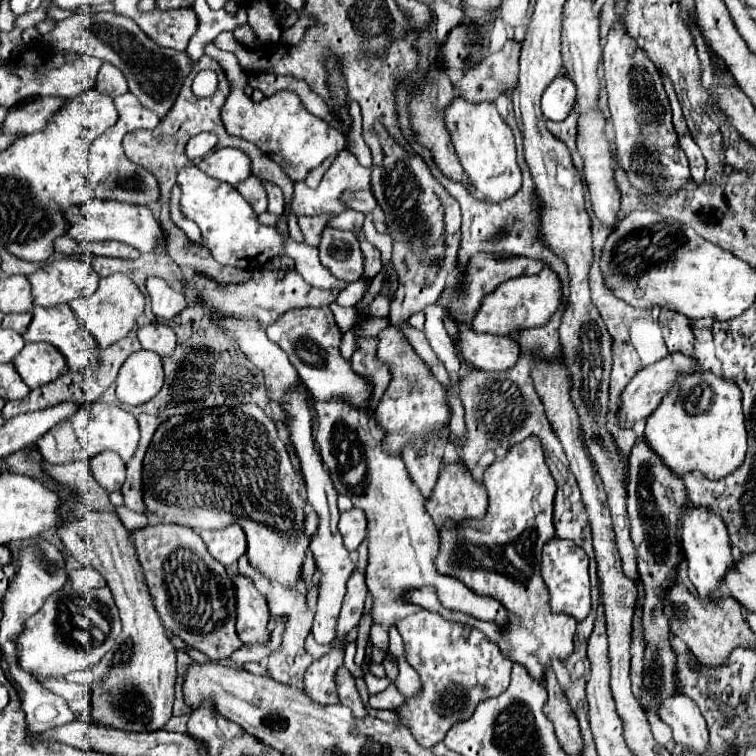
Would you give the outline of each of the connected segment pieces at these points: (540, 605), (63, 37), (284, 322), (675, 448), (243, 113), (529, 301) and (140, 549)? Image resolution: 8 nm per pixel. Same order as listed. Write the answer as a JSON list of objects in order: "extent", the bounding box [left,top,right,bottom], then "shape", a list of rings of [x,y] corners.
[{"extent":[409,435,577,683],"shape":[[[529,435],[525,441],[513,445],[503,459],[489,465],[483,485],[489,493],[489,513],[481,521],[465,521],[465,525],[449,525],[449,529],[439,531],[441,553],[437,557],[437,569],[459,577],[475,593],[497,597],[509,613],[505,631],[493,623],[441,607],[437,595],[429,587],[409,593],[409,601],[439,613],[449,621],[479,629],[501,647],[505,657],[525,665],[535,681],[545,683],[545,671],[551,667],[551,661],[565,661],[571,657],[577,621],[569,615],[549,613],[549,605],[545,605],[549,597],[545,597],[545,589],[541,589],[541,549],[545,541],[555,537],[553,497],[557,485],[545,463],[539,437]]]},{"extent":[43,11,195,119],"shape":[[[105,11],[75,13],[59,21],[57,27],[43,37],[43,43],[53,51],[69,51],[79,55],[85,53],[117,65],[129,83],[129,91],[139,97],[139,103],[145,109],[157,113],[159,119],[163,119],[173,107],[183,81],[195,65],[195,61],[191,61],[185,51],[159,47],[149,35],[139,29],[133,19]]]},{"extent":[267,307,373,407],"shape":[[[329,307],[291,309],[289,313],[281,315],[273,325],[269,325],[267,335],[289,355],[289,361],[293,361],[293,367],[297,369],[299,377],[303,379],[315,401],[339,399],[349,403],[351,407],[367,405],[373,401],[373,381],[355,373],[351,369],[351,361],[341,355],[343,333],[337,327]]]},{"extent":[645,371,747,479],"shape":[[[711,371],[681,377],[681,385],[669,391],[649,415],[645,439],[677,475],[701,471],[709,479],[721,479],[733,473],[743,463],[747,451],[741,389]]]},{"extent":[205,43,345,181],"shape":[[[213,43],[205,47],[205,55],[217,59],[223,65],[227,79],[231,83],[231,93],[221,109],[221,119],[225,123],[225,129],[231,135],[255,143],[269,159],[279,163],[293,181],[303,181],[311,169],[319,167],[327,157],[337,155],[345,147],[345,135],[333,129],[327,121],[309,113],[297,93],[279,91],[271,97],[265,97],[261,103],[255,103],[251,97],[243,93],[247,77],[243,75],[243,69],[239,67],[235,55],[217,49]]]},{"extent":[471,267,563,335],"shape":[[[545,267],[537,275],[521,275],[521,277],[509,279],[509,281],[501,283],[495,291],[487,293],[483,297],[471,325],[473,325],[473,331],[493,333],[493,335],[513,335],[521,329],[543,327],[559,311],[561,299],[563,299],[561,279],[553,269]]]},{"extent":[133,523,243,659],"shape":[[[157,523],[133,531],[133,539],[161,623],[173,635],[213,659],[229,657],[243,647],[235,633],[237,597],[233,579],[227,567],[209,555],[203,539],[193,529],[173,523]]]}]

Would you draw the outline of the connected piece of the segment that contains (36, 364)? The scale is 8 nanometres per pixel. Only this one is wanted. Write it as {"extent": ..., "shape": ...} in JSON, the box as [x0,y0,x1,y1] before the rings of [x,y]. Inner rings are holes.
{"extent":[13,343,65,387],"shape":[[[25,343],[13,359],[21,379],[31,387],[41,387],[55,381],[65,369],[65,357],[49,343]]]}

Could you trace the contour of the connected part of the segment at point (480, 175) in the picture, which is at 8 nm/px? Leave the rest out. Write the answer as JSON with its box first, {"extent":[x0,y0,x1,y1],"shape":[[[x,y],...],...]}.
{"extent":[445,97,521,203],"shape":[[[455,97],[451,107],[445,111],[445,123],[451,131],[451,141],[469,177],[469,183],[485,203],[501,203],[521,189],[521,169],[517,163],[515,137],[497,113],[495,103],[467,103],[461,97]]]}

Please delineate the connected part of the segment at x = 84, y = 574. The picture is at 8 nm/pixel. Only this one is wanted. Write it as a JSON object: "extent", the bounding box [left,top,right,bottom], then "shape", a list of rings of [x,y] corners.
{"extent":[69,567,105,595],"shape":[[[79,567],[79,569],[69,571],[69,579],[71,579],[73,589],[79,595],[85,595],[87,589],[91,589],[91,587],[103,587],[105,585],[105,579],[101,577],[101,573],[97,573],[95,569],[89,569],[89,567]]]}

